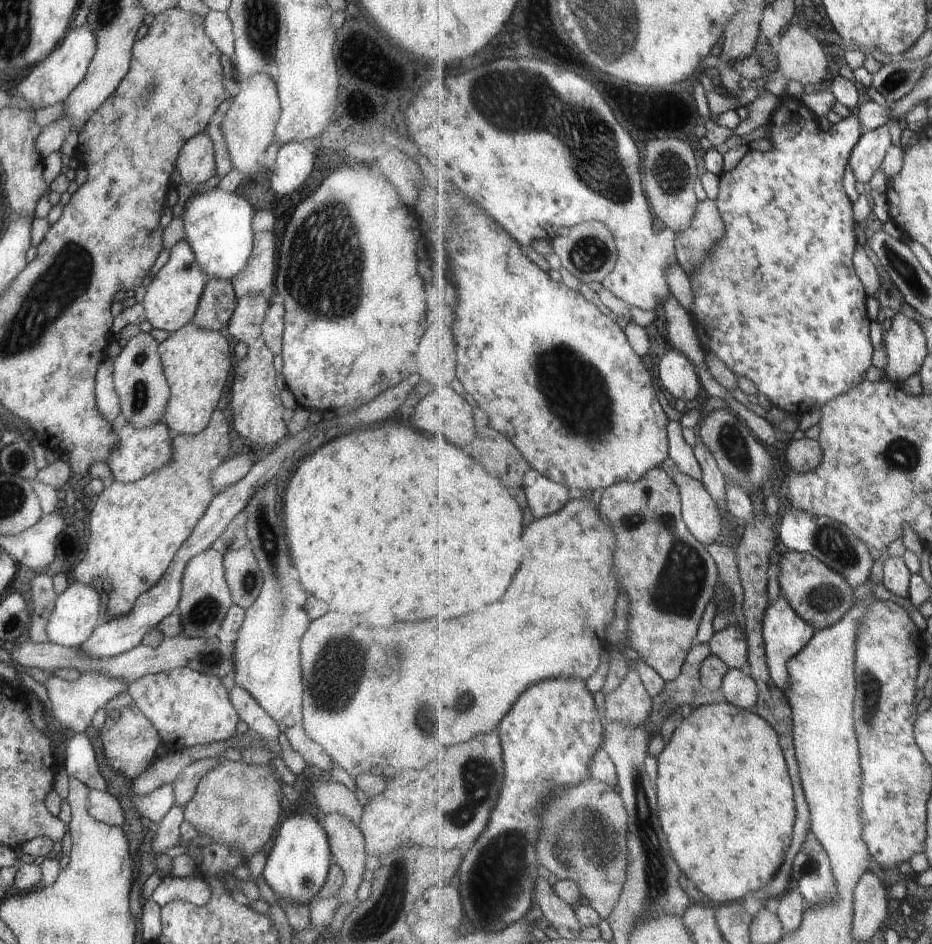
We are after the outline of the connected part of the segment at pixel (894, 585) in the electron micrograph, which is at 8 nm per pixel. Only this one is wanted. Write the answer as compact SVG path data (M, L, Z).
M888 556L882 560L883 584L893 595L910 599L911 570L904 556Z

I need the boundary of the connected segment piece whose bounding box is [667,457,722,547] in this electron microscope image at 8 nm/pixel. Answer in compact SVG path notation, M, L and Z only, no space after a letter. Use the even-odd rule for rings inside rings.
M669 457L667 474L679 488L682 499L682 516L689 531L706 547L715 544L722 534L721 513L716 500L702 481L684 474Z

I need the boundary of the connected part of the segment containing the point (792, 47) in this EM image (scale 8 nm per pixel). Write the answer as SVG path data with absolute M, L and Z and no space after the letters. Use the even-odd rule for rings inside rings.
M793 25L783 34L781 43L777 50L777 60L779 60L778 74L782 74L789 82L801 82L802 84L819 84L823 80L829 78L829 60L827 60L827 54L825 54L825 48L823 44L819 44L821 39L818 36L812 34L807 27L802 25Z

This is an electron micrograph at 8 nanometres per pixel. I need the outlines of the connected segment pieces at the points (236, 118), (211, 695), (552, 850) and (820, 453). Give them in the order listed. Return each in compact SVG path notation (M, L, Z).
M255 73L238 78L239 92L230 100L226 114L218 116L222 136L225 139L232 169L240 170L245 176L259 168L259 159L272 142L274 128L279 118L280 104L274 82L265 73Z
M185 667L173 668L169 671L147 674L137 678L129 684L128 694L135 702L137 709L141 710L141 714L151 722L160 742L171 754L183 748L221 742L221 740L227 740L236 734L238 716L229 703L228 690L223 687L216 676L207 677L205 674Z
M590 777L565 788L563 794L555 794L555 800L549 800L541 814L545 830L537 856L544 873L552 873L558 880L575 880L589 905L608 920L628 881L629 816L624 799L613 787Z
M793 438L786 448L787 463L790 469L797 472L813 472L823 462L824 451L818 440Z

